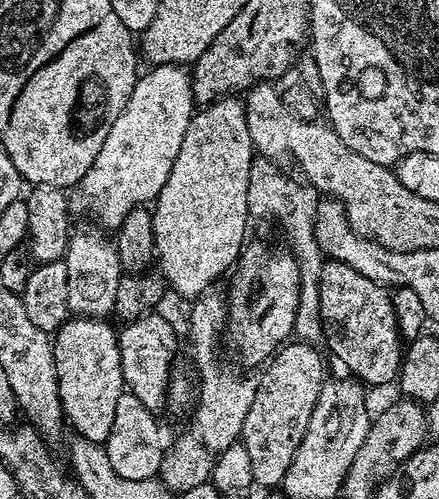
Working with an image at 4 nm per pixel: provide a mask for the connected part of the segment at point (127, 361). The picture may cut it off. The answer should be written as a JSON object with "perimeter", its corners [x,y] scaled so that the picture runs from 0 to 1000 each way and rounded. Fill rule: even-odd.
{"perimeter":[[[339,627],[314,635],[301,647],[282,647],[271,657],[273,737],[289,790],[314,796],[333,820],[364,828],[385,814],[383,762],[396,749],[392,725],[401,719],[401,663],[392,647],[364,627]]]}

